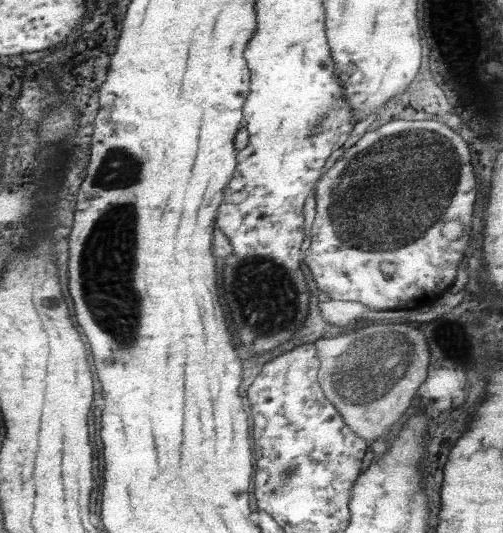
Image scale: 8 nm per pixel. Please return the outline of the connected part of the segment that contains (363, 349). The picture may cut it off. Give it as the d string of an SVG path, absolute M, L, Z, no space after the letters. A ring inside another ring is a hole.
M373 324L353 332L349 336L337 338L323 338L314 342L320 352L322 368L320 369L320 383L324 387L327 398L340 410L343 418L358 435L366 438L368 447L395 426L407 408L411 406L417 390L427 380L429 364L431 364L431 348L427 336L421 328L409 324Z

